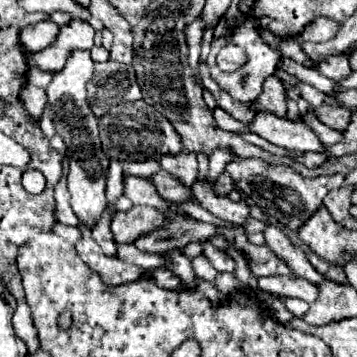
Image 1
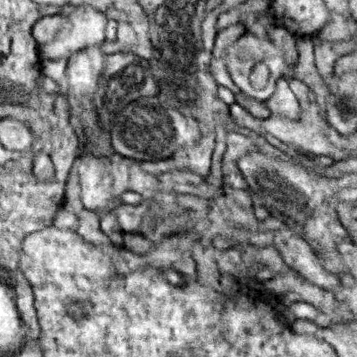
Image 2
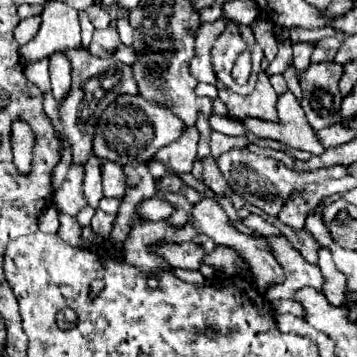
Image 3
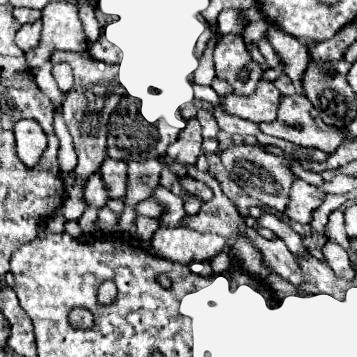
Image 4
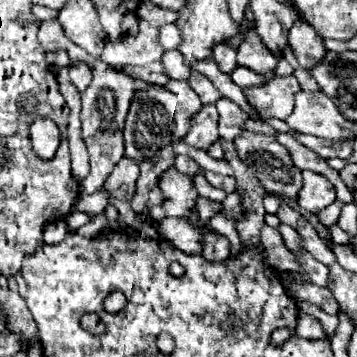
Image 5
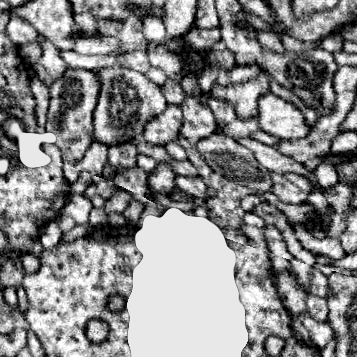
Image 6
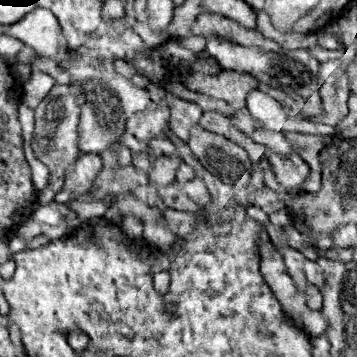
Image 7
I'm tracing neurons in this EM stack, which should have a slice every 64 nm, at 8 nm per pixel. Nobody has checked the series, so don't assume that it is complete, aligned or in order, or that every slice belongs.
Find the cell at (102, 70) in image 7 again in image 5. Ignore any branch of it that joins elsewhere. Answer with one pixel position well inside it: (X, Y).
(157, 121)

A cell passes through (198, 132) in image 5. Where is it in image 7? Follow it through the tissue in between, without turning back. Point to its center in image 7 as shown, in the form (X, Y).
(146, 124)

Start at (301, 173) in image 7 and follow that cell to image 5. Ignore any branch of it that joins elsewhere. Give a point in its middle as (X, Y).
(318, 192)

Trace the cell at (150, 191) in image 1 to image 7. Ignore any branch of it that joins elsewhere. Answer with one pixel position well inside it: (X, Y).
(79, 177)

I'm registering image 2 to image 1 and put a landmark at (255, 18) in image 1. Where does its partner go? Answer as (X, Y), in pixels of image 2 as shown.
(269, 19)

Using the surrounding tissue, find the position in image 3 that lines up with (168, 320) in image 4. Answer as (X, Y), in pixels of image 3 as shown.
(152, 318)

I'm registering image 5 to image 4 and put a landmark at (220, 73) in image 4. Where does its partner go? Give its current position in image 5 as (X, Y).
(243, 66)

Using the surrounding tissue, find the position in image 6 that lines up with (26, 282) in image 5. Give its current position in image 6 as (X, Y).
(26, 288)

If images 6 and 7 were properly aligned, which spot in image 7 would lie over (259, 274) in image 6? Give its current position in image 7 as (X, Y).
(246, 259)

